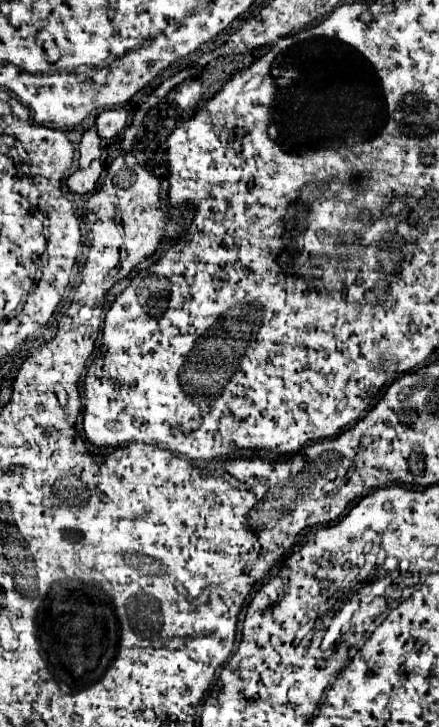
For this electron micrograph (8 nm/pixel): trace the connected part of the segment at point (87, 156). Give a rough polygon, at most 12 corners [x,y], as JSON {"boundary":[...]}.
{"boundary":[[96,128],[84,132],[80,144],[80,168],[100,158]]}

